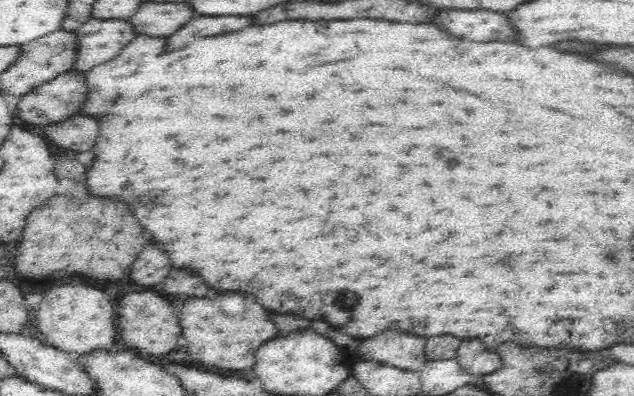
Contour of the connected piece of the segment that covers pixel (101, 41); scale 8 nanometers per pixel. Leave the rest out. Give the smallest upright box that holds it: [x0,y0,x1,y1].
[73,18,138,72]

